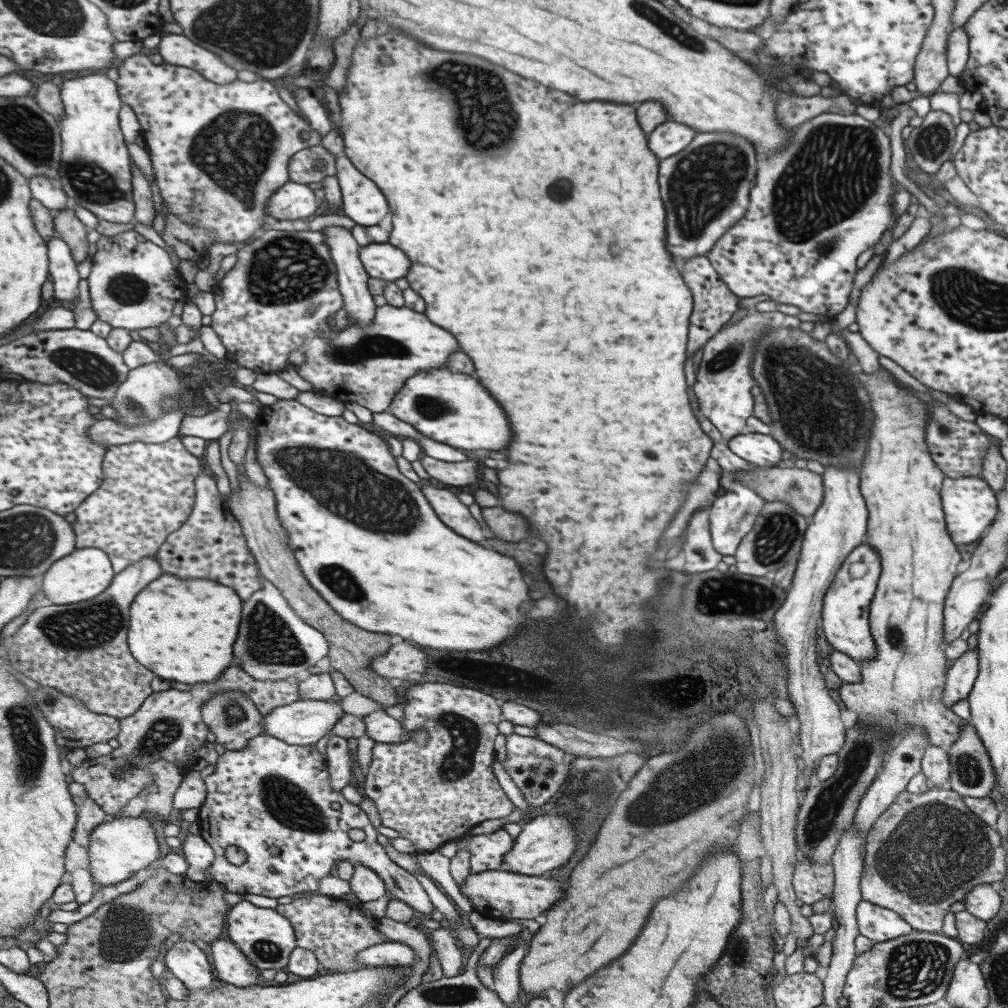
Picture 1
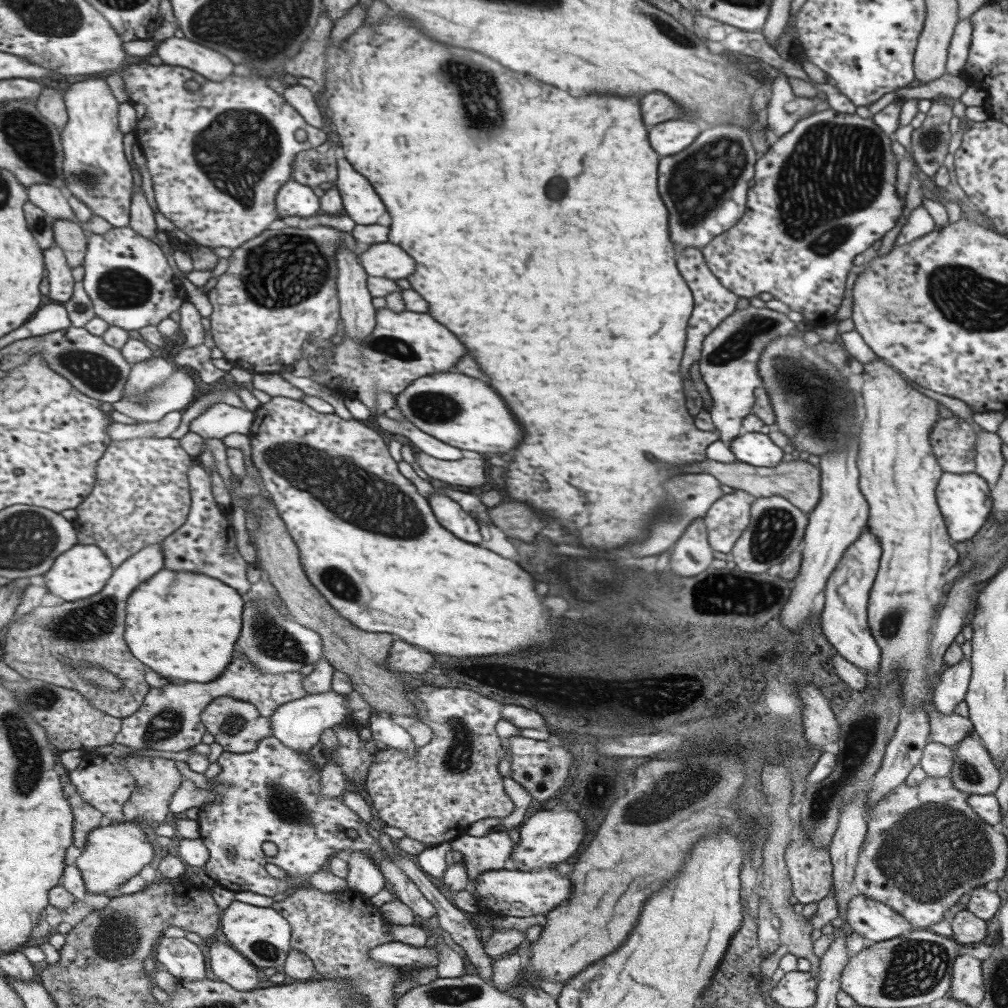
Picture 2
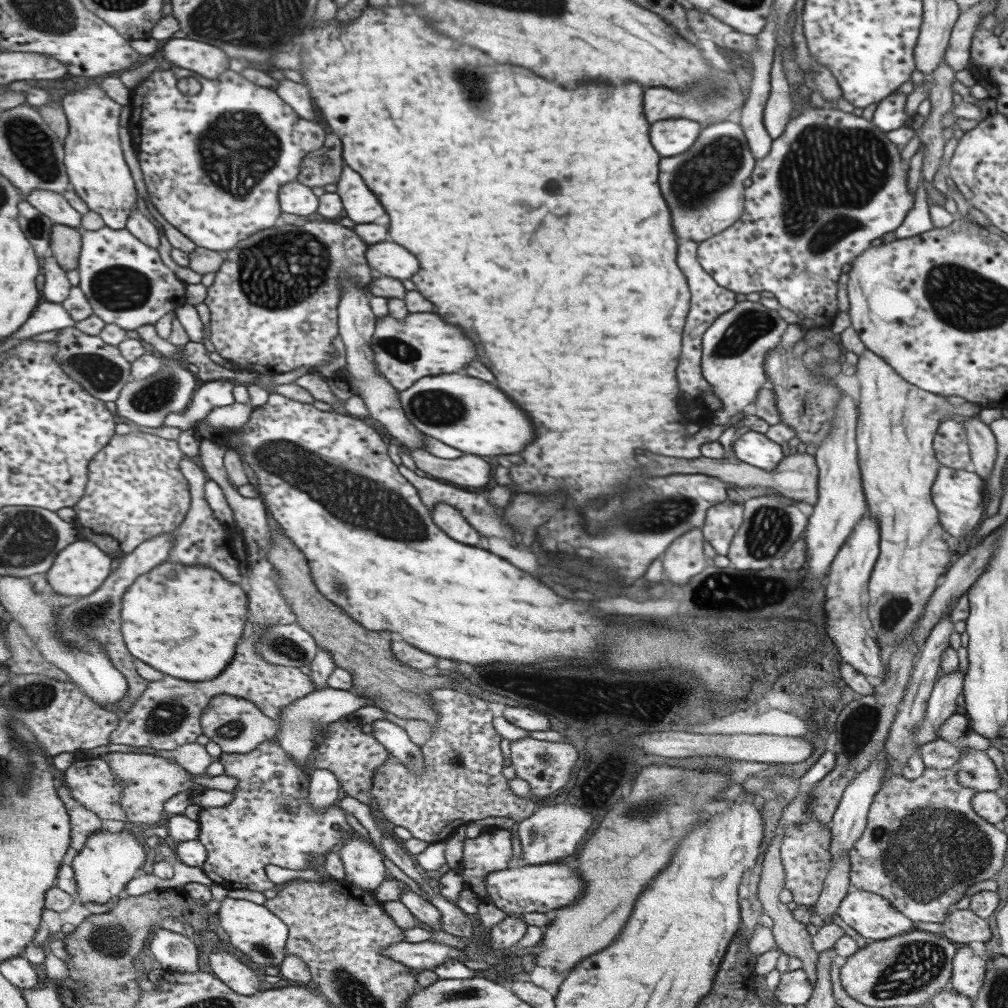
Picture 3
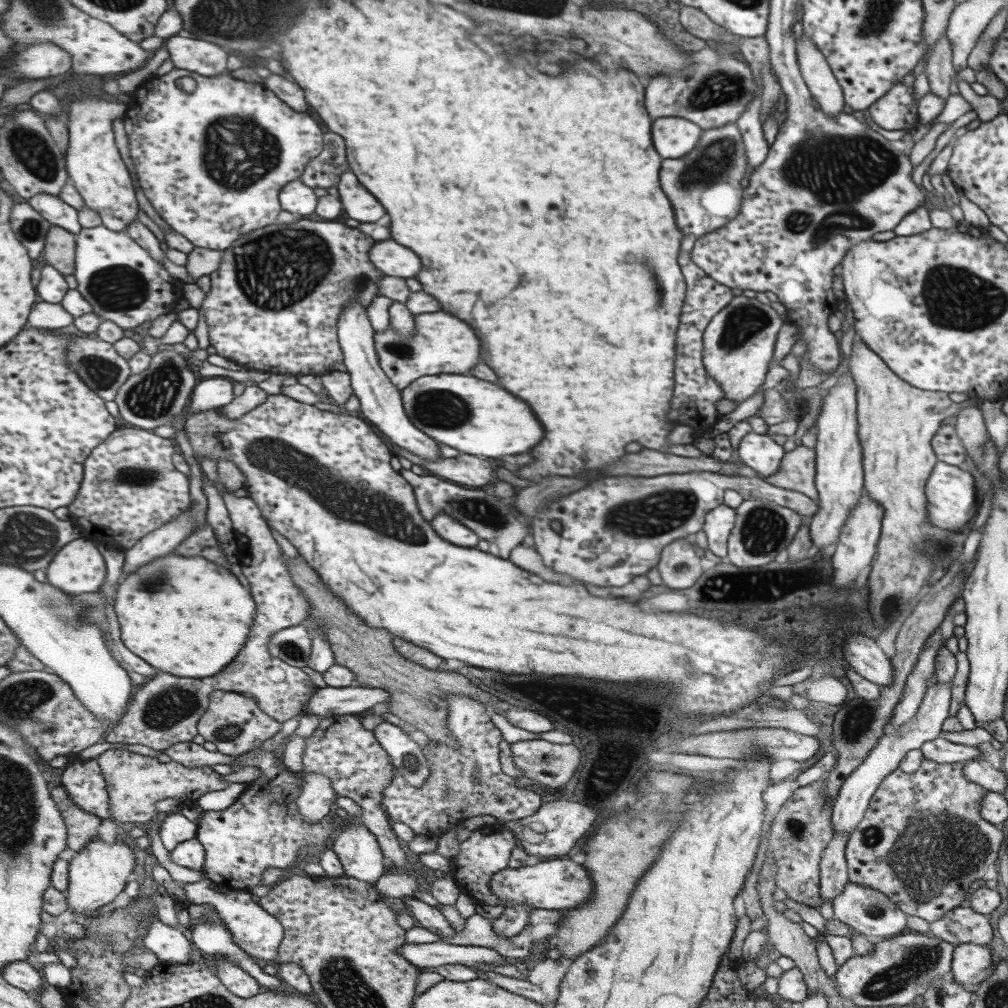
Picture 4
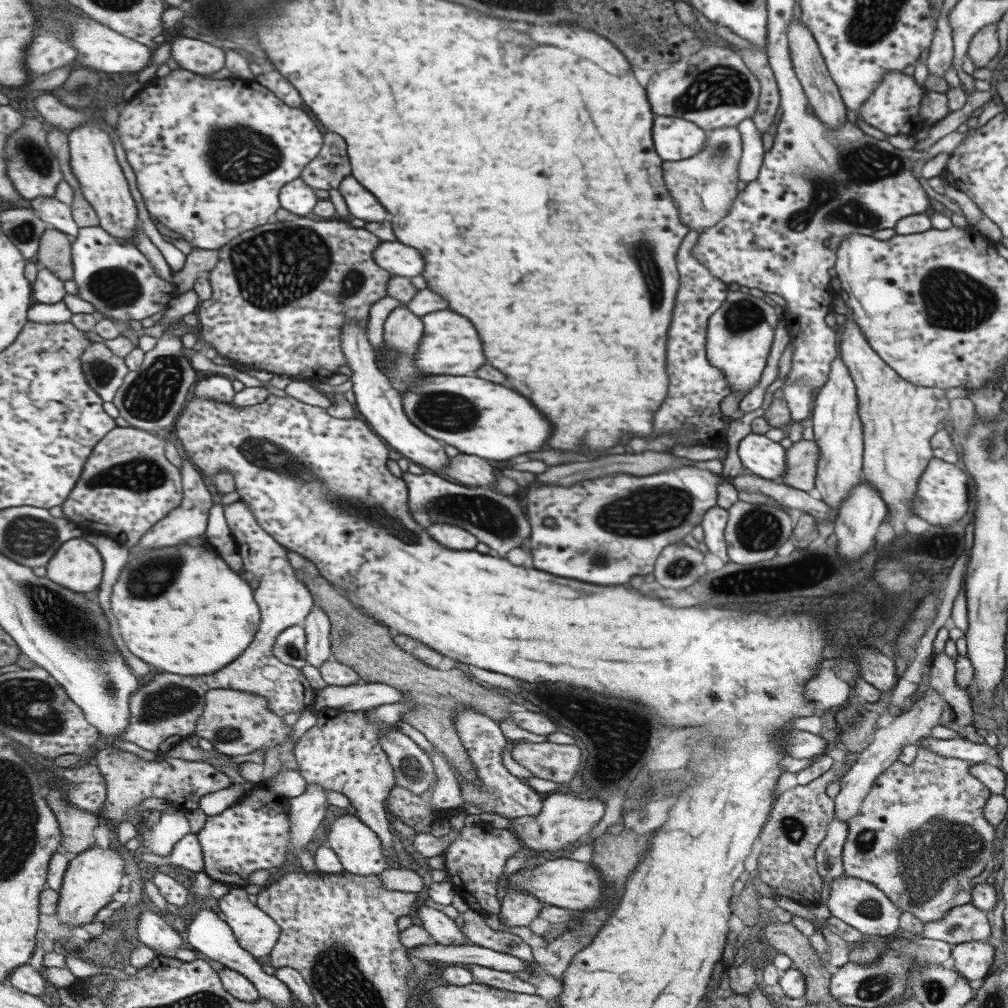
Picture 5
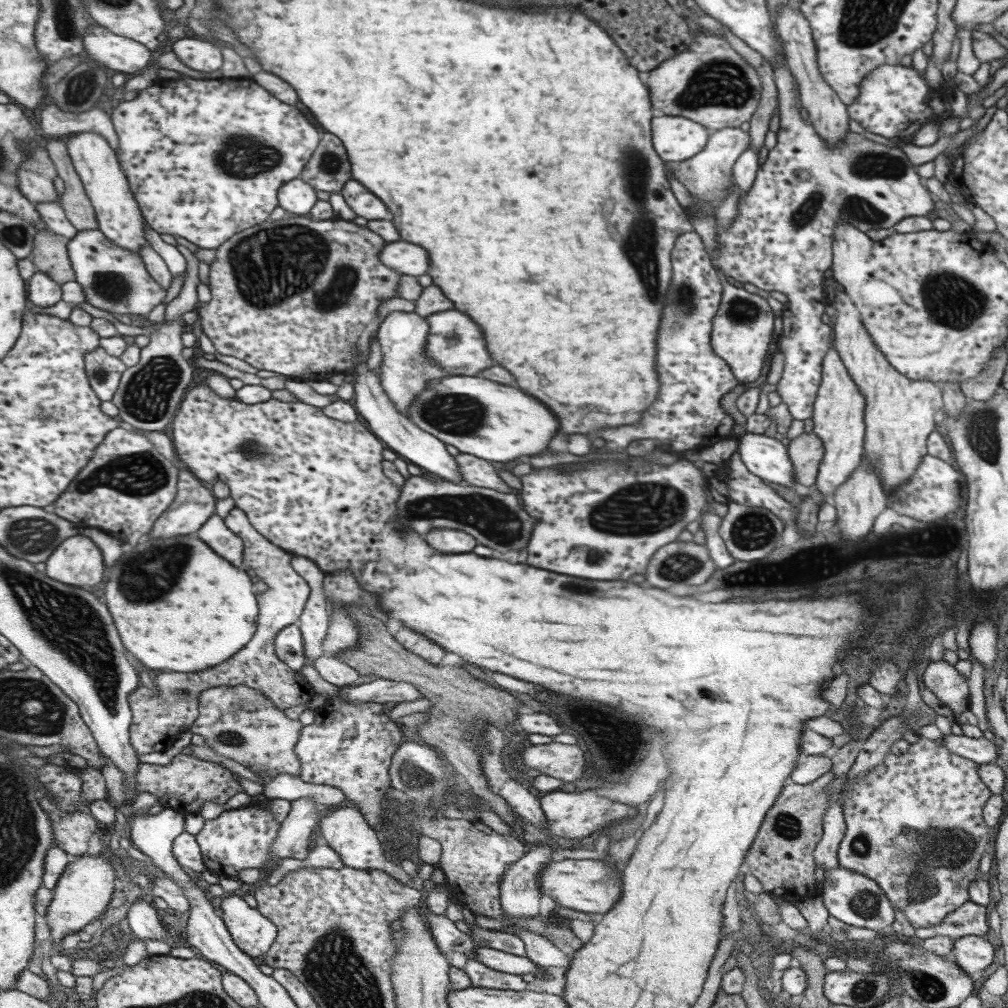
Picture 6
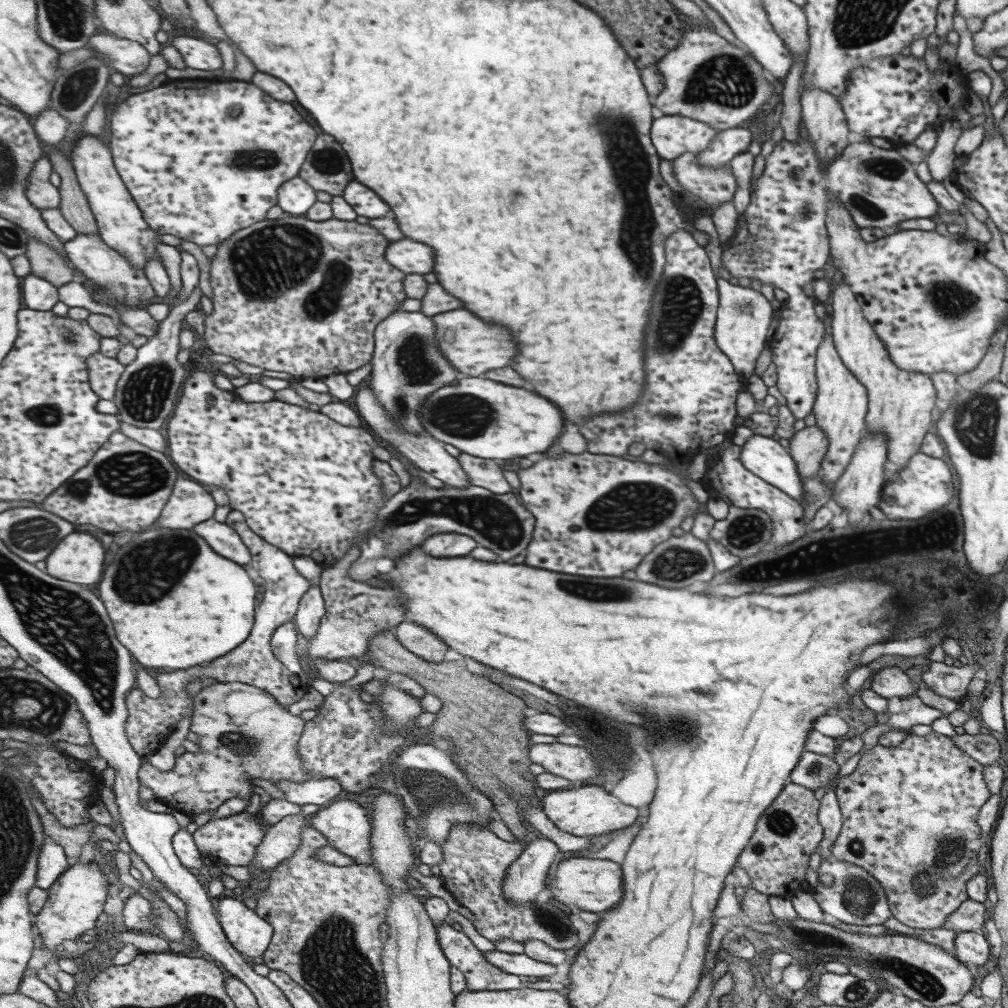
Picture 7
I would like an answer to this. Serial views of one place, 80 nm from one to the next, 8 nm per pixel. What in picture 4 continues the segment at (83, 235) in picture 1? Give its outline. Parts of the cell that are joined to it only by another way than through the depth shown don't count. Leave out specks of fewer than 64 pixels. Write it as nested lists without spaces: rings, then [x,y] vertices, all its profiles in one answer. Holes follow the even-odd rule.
[[[53,225],[47,234],[44,258],[47,265],[57,267],[65,276],[73,274],[73,258],[77,256],[76,234]]]

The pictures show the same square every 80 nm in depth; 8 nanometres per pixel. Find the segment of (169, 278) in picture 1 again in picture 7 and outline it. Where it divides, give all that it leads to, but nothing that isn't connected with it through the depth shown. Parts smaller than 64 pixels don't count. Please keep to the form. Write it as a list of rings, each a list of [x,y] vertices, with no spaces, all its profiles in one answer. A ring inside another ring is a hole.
[[[78,234],[74,240],[64,241],[65,255],[74,269],[83,275],[83,285],[97,302],[109,306],[126,304],[133,308],[146,309],[149,300],[158,296],[148,274],[143,269],[134,268],[132,262],[118,250],[105,243],[100,234]]]

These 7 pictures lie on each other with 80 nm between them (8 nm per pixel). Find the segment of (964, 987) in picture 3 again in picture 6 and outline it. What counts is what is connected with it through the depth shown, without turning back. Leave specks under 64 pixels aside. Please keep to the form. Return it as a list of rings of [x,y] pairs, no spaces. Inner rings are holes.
[[[969,935],[957,938],[952,952],[957,965],[971,977],[985,970],[993,960],[991,944],[981,936]]]

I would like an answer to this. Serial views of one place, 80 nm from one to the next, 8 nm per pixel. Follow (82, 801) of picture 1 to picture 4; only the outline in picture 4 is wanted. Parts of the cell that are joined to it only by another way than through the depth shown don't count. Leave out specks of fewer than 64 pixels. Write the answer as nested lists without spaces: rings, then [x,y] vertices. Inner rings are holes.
[[[61,784],[53,789],[53,798],[62,810],[68,823],[68,846],[71,850],[81,852],[90,842],[97,840],[101,817],[83,810],[73,802],[70,794]]]

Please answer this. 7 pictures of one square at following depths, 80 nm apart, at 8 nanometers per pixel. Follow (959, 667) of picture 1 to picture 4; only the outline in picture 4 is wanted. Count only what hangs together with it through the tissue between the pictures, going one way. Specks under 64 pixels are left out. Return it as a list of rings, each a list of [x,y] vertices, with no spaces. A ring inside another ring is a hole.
[[[936,682],[927,687],[913,719],[909,719],[901,727],[892,726],[882,732],[877,744],[867,753],[863,762],[849,776],[845,777],[844,783],[839,787],[838,795],[831,806],[831,823],[834,832],[842,832],[842,834],[847,834],[848,837],[850,832],[853,832],[854,828],[859,824],[869,799],[878,784],[892,770],[898,768],[902,756],[908,750],[918,749],[924,742],[938,736],[942,730],[943,721],[948,718],[949,700],[951,700],[951,682]]]

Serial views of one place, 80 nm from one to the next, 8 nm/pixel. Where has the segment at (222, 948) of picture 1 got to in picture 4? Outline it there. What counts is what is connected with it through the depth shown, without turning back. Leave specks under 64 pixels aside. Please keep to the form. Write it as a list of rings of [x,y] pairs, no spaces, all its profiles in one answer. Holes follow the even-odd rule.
[[[218,957],[215,967],[215,973],[237,996],[251,998],[263,992],[260,982],[252,974],[249,974],[249,971],[243,970],[241,966],[225,957]]]

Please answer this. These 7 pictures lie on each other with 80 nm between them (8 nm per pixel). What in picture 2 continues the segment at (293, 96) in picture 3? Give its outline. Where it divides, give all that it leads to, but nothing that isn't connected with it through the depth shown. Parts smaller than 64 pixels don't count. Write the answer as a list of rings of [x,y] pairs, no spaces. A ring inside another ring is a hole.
[[[291,85],[285,89],[283,96],[293,108],[305,118],[308,124],[313,127],[325,129],[325,115],[323,110],[317,106],[317,100],[315,100],[316,89],[306,88],[305,86]]]

